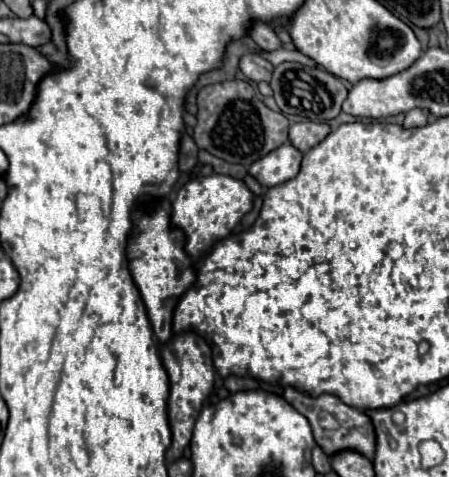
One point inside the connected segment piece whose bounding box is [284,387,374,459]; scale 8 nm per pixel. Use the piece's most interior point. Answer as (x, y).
(336, 425)

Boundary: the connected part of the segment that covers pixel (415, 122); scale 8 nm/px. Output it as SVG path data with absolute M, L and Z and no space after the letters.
M416 107L412 111L406 113L406 119L404 119L404 127L418 127L418 125L426 125L430 121L432 113L424 107Z

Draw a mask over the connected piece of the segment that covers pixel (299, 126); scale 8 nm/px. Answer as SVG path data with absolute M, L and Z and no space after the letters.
M314 121L294 123L290 127L290 143L302 153L306 153L308 149L316 147L328 133L330 133L328 123L314 123Z

